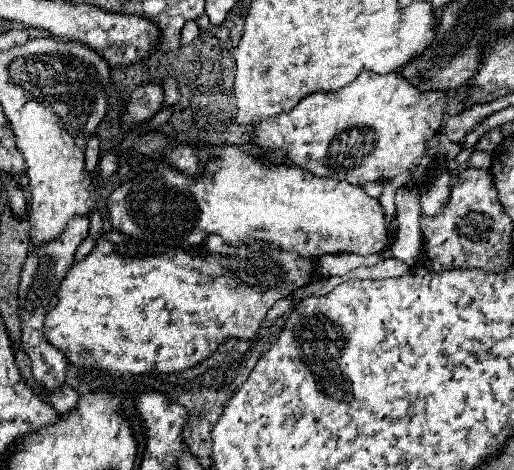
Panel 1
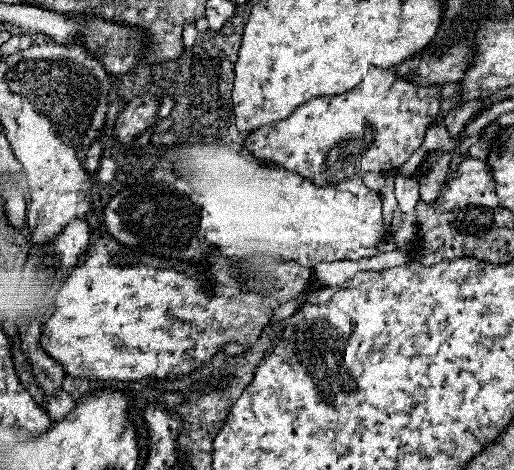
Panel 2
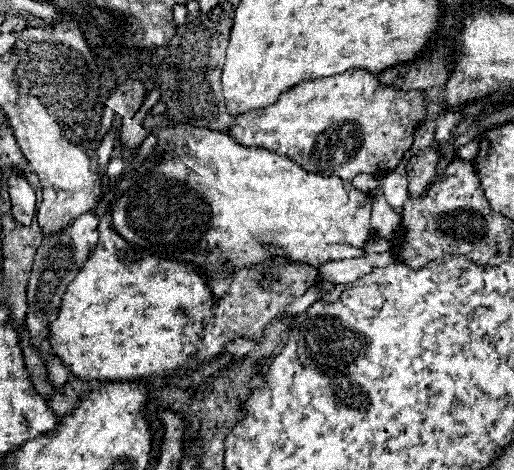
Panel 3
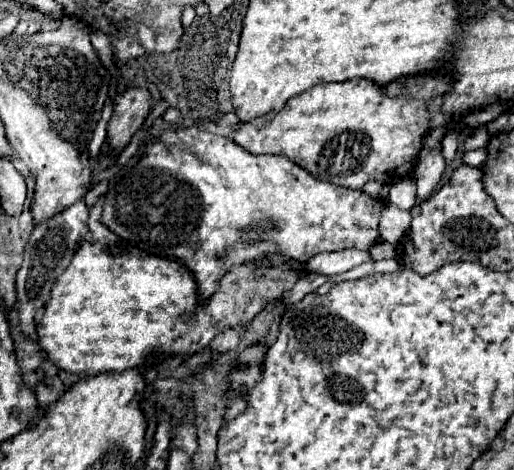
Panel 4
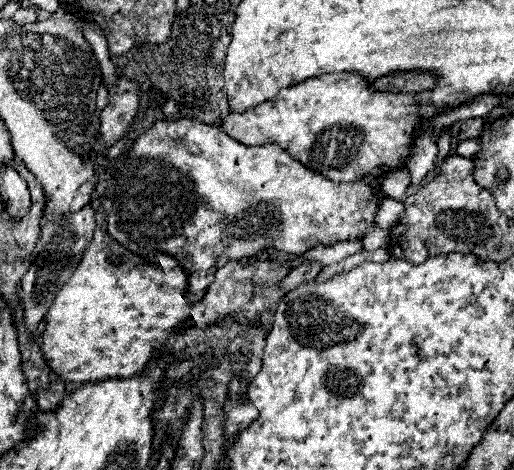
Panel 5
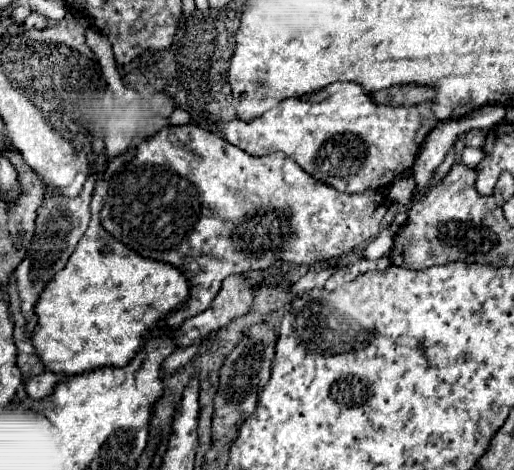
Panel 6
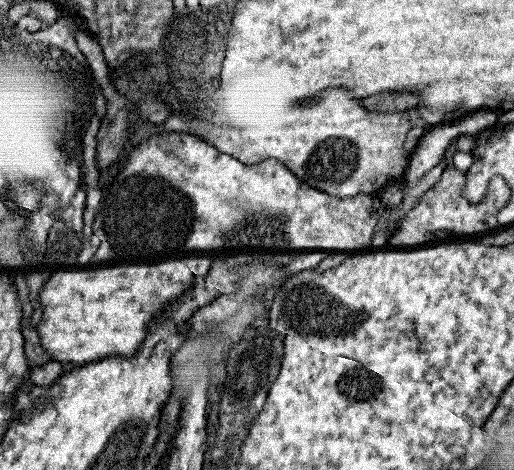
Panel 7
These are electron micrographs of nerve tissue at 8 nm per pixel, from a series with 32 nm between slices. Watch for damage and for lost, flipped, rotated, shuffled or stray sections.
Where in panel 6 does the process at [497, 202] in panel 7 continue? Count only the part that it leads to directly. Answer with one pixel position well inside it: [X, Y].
[452, 224]

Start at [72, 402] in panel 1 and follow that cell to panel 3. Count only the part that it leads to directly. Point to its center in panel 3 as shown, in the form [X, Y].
[64, 402]

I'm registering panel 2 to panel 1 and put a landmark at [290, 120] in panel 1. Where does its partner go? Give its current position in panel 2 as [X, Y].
[290, 128]

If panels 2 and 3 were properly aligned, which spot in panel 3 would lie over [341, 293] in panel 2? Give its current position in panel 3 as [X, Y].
[350, 292]

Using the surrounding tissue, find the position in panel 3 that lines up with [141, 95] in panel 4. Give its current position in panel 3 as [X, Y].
[132, 88]

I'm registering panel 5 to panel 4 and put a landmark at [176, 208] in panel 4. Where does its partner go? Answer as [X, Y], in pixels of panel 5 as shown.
[170, 199]

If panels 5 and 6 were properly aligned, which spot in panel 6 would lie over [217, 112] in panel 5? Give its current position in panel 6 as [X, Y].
[223, 121]

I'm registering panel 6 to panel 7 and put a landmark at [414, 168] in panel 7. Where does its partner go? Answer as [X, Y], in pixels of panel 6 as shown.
[422, 163]

